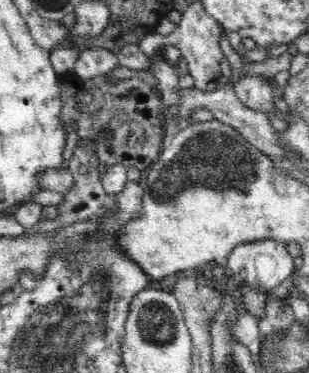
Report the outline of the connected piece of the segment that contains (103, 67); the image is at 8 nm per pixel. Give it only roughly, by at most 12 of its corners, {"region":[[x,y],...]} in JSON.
{"region":[[104,48],[85,49],[74,73],[88,81],[113,72],[117,55]]}

